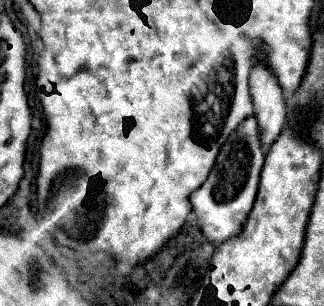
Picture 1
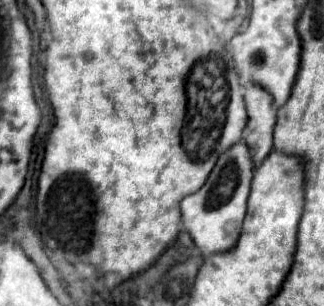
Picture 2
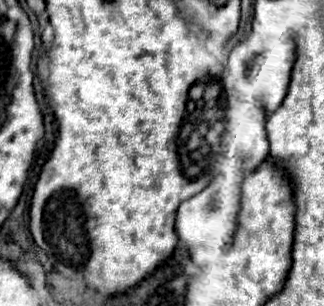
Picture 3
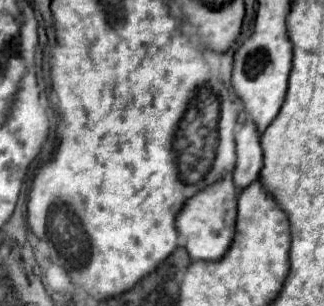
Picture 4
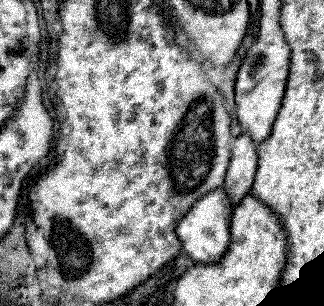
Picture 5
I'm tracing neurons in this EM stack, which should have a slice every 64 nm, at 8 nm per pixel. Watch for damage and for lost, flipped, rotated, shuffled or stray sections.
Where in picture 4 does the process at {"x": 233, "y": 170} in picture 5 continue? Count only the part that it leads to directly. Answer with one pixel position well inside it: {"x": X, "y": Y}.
{"x": 250, "y": 154}

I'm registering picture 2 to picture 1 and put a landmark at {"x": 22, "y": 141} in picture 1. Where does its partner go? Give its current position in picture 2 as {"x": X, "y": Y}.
{"x": 26, "y": 136}

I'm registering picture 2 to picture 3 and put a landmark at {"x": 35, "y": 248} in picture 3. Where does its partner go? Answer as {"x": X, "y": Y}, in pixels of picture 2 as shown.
{"x": 36, "y": 242}

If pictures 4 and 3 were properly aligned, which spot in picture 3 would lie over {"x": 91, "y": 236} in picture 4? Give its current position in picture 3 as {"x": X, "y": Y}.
{"x": 90, "y": 242}

